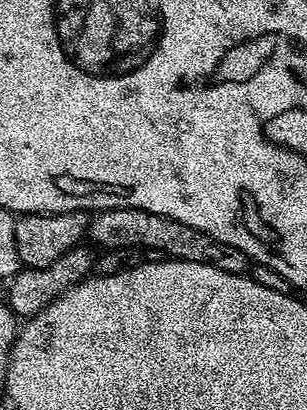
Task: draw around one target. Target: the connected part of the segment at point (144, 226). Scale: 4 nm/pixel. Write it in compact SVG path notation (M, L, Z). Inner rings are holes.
M107 208L91 217L88 225L87 239L97 249L117 250L116 248L149 248L152 254L163 254L174 260L189 260L212 264L218 270L226 270L226 274L245 275L249 271L250 261L238 246L226 246L226 242L218 242L202 230L194 230L169 216L159 216L143 212L137 208Z

